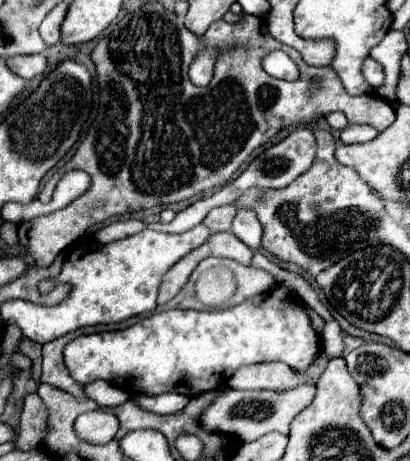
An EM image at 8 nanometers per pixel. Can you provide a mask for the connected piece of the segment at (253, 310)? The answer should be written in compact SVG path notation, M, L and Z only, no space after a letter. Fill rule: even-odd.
M279 285L271 293L255 295L231 309L171 309L155 313L123 331L79 335L65 345L63 357L69 375L79 383L103 379L125 393L149 397L181 393L197 397L223 385L241 365L283 361L293 371L305 371L319 351L321 337L303 303L295 299L291 289ZM269 295L275 299L269 299Z

